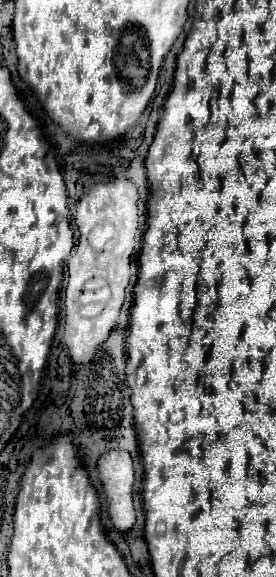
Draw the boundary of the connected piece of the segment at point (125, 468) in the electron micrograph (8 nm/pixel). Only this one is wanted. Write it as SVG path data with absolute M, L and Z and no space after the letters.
M109 450L99 458L97 468L105 486L105 496L113 526L119 532L131 530L135 524L135 508L131 498L135 470L129 452Z

